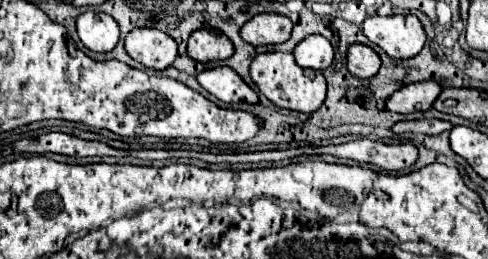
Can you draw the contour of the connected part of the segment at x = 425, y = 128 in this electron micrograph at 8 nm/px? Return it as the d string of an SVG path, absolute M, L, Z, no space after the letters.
M429 118L429 120L401 120L397 122L391 130L395 134L403 134L403 132L415 132L415 134L423 135L439 135L442 132L449 132L453 128L451 122L447 120L437 120L437 118Z

